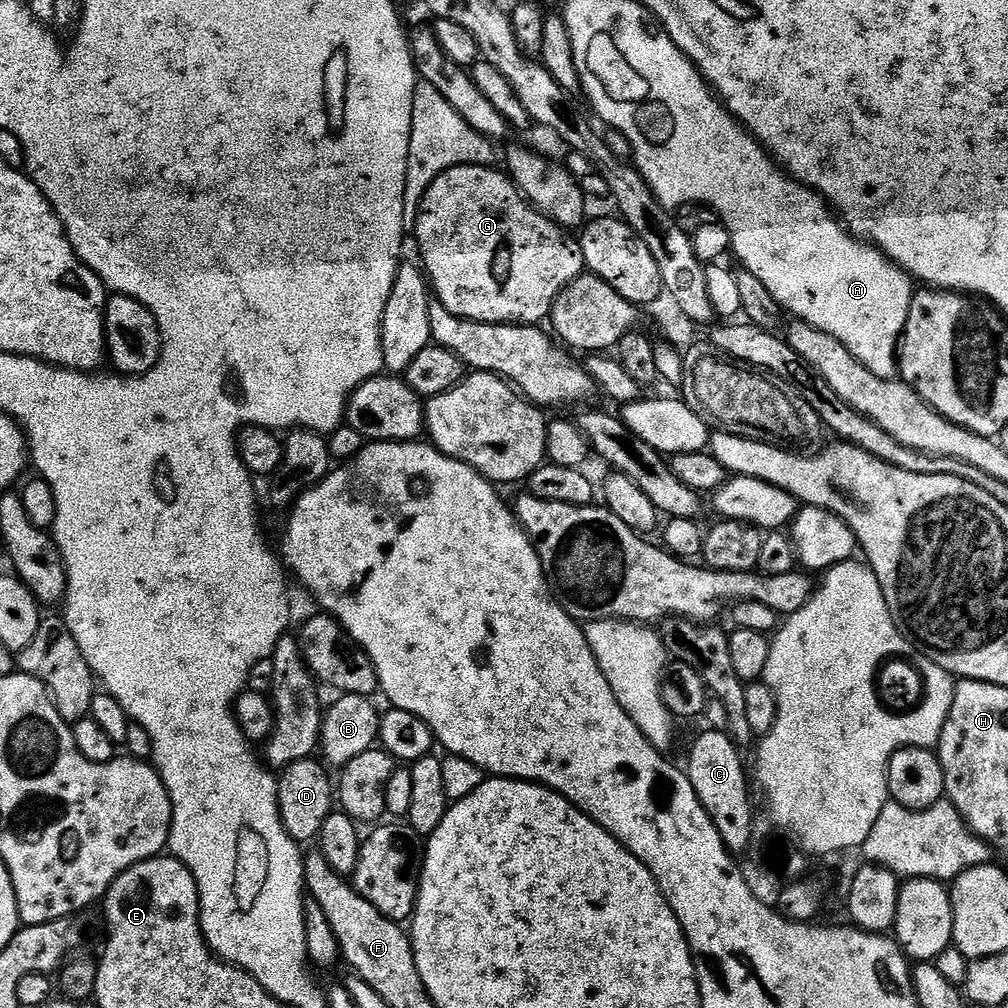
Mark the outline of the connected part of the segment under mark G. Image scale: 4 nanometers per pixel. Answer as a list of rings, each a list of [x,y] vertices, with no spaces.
[[[459,165],[456,168],[448,169],[442,173],[436,181],[426,190],[425,196],[421,199],[419,212],[416,218],[416,244],[420,247],[420,260],[424,263],[427,283],[431,291],[436,291],[436,296],[440,299],[440,304],[445,308],[447,315],[461,320],[476,321],[488,324],[521,324],[539,325],[539,320],[547,321],[550,313],[557,303],[562,290],[567,289],[573,279],[585,271],[584,255],[575,247],[572,248],[564,241],[565,233],[559,224],[549,220],[543,212],[536,211],[527,200],[524,199],[519,188],[512,183],[511,179],[503,171],[495,172],[496,168],[480,167],[478,165]]]

